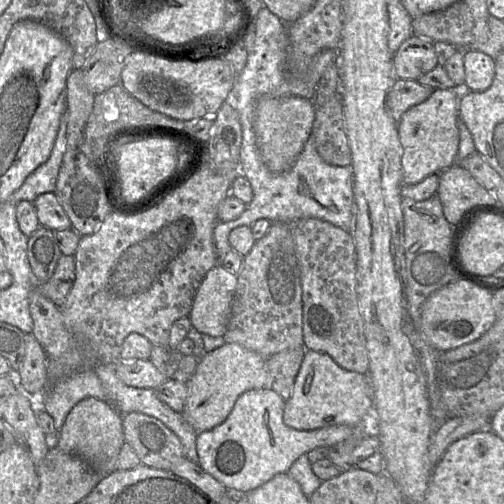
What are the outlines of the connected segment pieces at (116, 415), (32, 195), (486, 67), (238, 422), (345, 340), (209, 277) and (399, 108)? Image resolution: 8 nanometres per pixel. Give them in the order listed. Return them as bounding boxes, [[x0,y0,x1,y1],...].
[[58,397,125,477],[12,117,67,204],[463,50,495,91],[197,387,354,493],[287,218,369,374],[188,264,237,336],[387,78,433,122]]

